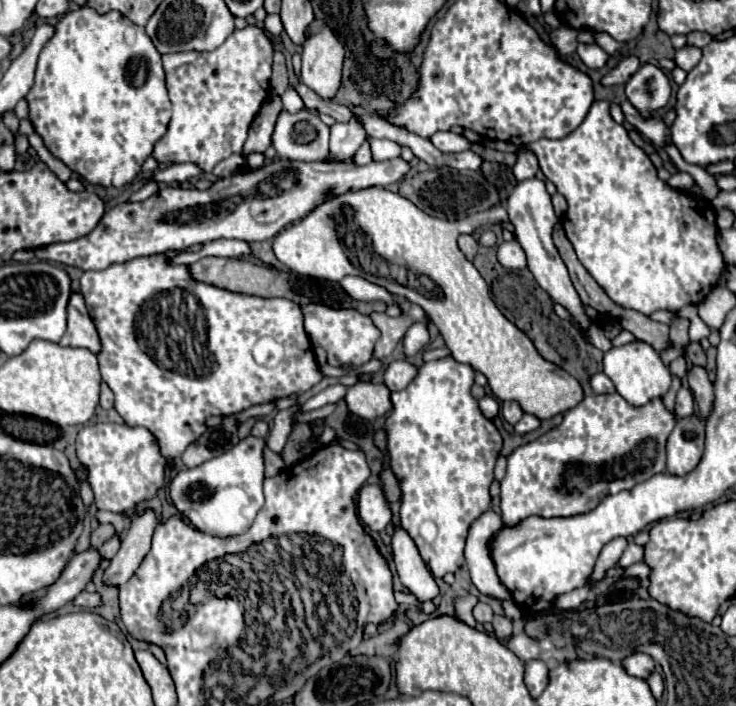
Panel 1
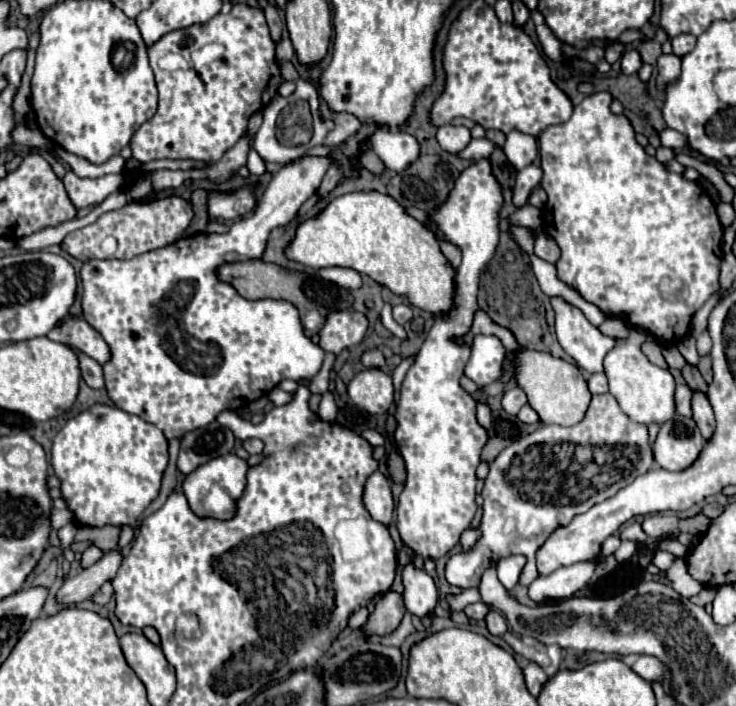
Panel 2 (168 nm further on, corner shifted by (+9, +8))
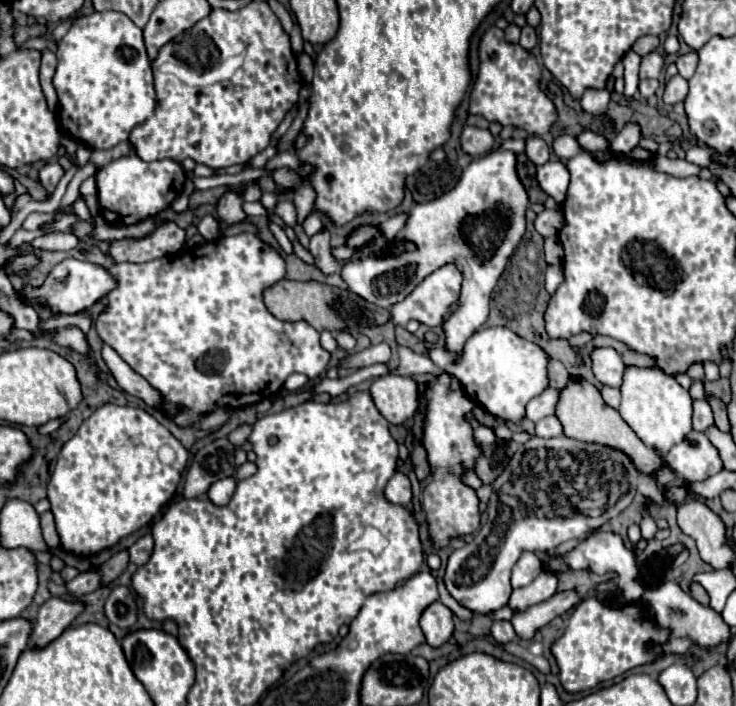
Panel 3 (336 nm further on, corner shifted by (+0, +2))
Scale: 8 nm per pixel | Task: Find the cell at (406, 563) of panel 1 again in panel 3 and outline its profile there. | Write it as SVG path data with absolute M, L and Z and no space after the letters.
M433 602L421 616L421 630L431 648L447 644L453 634L453 612L441 602Z

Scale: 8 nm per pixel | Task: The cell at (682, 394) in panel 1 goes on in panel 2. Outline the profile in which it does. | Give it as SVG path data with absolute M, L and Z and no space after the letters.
M678 384L678 386L676 386L676 394L674 394L676 414L692 416L692 412L690 412L690 398L692 398L692 390L690 390L686 384Z

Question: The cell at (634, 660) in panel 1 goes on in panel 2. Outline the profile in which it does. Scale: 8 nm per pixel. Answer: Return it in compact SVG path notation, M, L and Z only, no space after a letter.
M638 656L632 664L630 664L630 668L638 674L638 676L642 676L644 680L660 680L662 678L662 674L664 674L664 664L658 660L658 658L654 658L654 656Z

